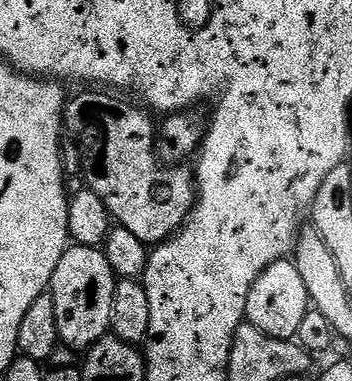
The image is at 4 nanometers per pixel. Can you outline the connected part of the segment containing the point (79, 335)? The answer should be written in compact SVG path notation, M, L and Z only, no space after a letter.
M68 246L61 261L57 261L57 269L53 269L49 288L57 308L57 333L62 346L83 353L111 331L116 282L117 277L100 248Z

